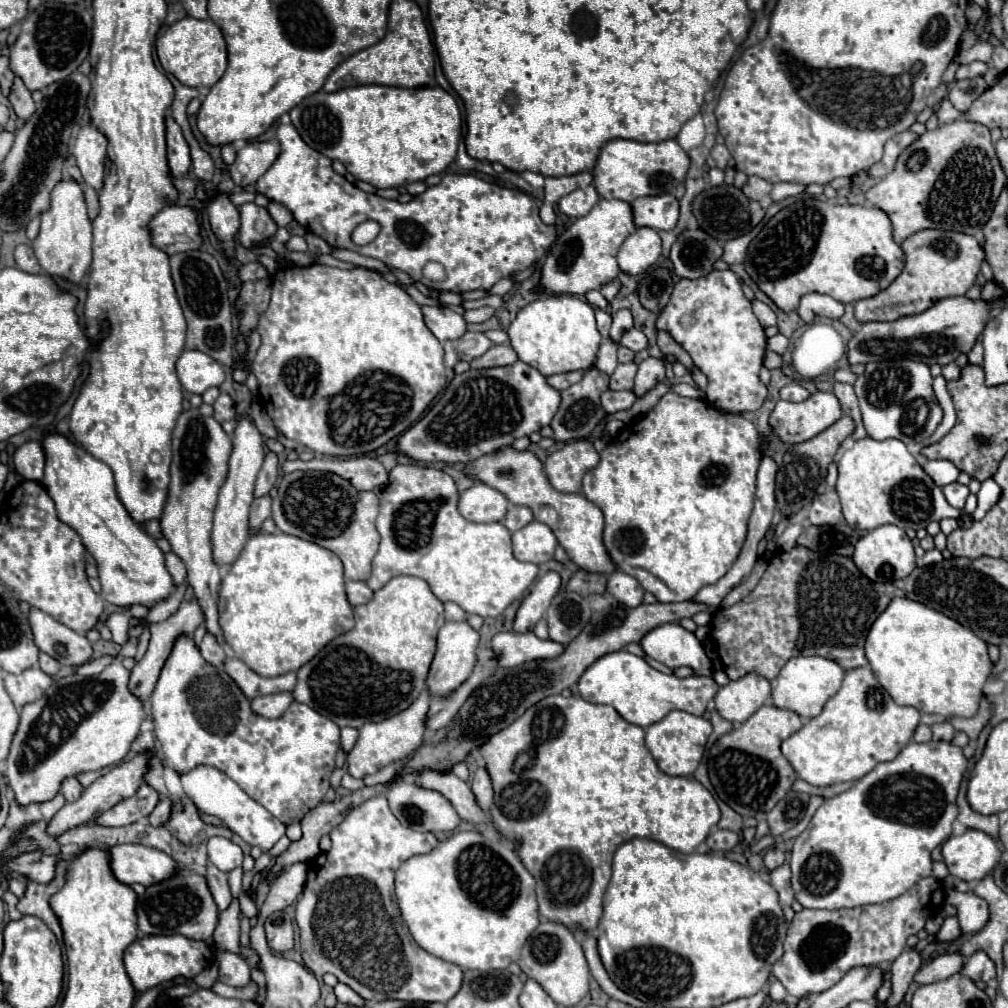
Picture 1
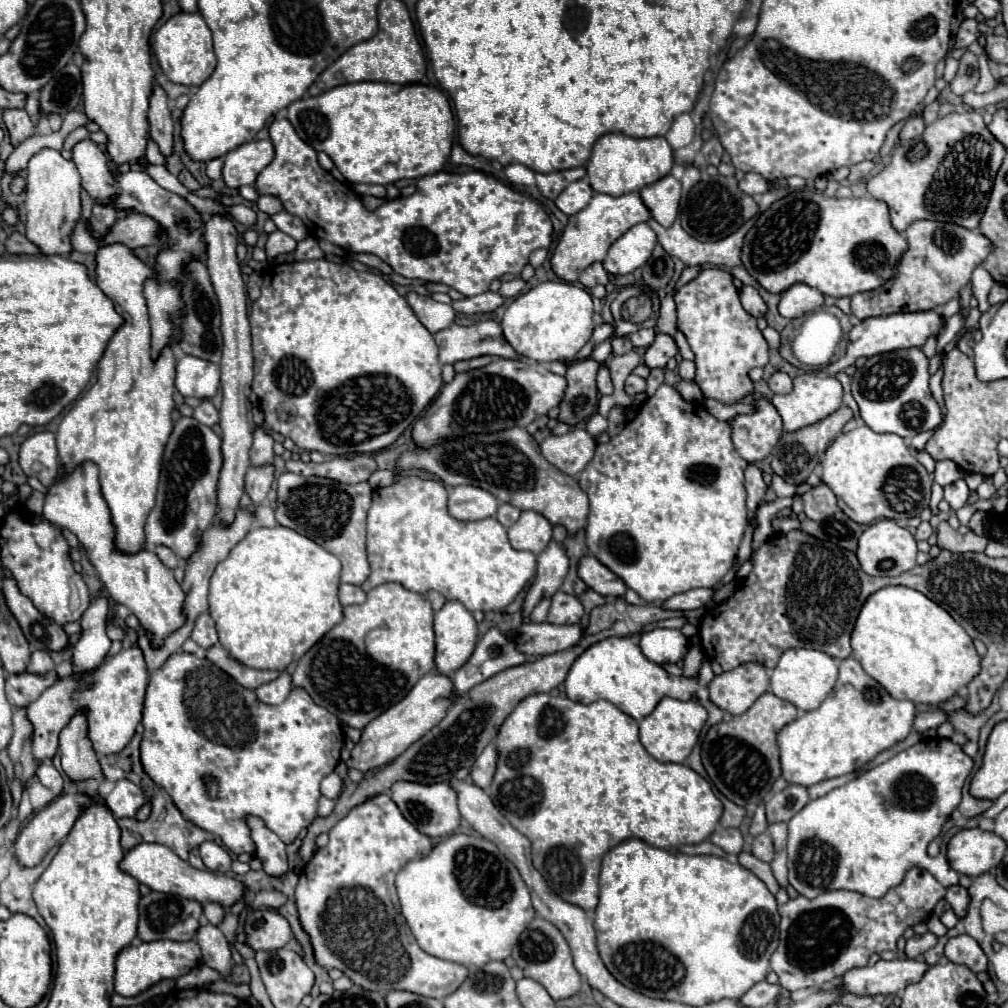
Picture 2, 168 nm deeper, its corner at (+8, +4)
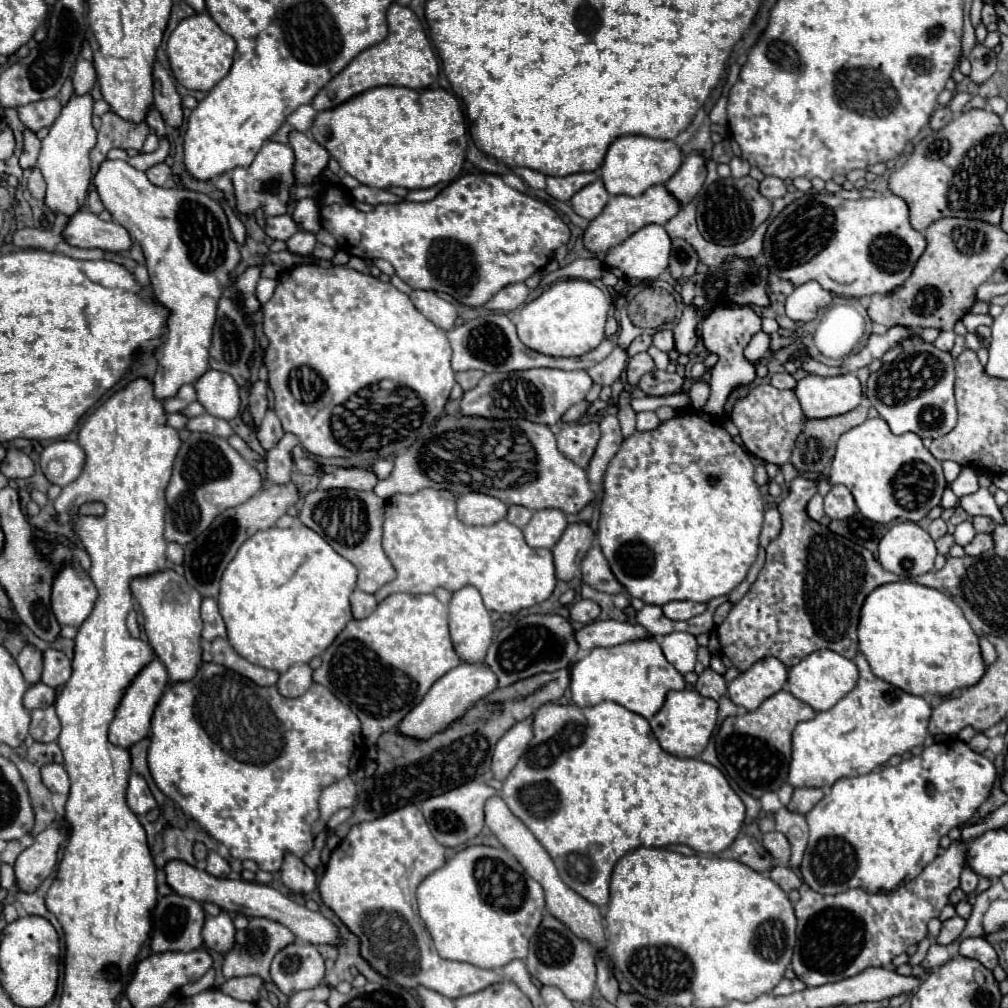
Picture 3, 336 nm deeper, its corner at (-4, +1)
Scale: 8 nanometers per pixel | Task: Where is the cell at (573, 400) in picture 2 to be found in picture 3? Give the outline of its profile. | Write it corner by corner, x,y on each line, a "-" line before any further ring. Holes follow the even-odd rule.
614,347
614,351
604,361
588,369
588,375
598,385
612,385
626,369
626,359
628,359
628,353
622,347

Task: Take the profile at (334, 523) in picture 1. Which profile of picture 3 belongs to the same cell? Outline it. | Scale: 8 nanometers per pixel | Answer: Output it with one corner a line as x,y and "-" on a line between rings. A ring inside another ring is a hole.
314,489
304,497
304,505
298,513
302,525
310,527
334,551
346,557
358,569
358,589
366,593
378,591
382,585
396,577
396,571
382,549
382,521
386,501
374,495
374,491
354,489

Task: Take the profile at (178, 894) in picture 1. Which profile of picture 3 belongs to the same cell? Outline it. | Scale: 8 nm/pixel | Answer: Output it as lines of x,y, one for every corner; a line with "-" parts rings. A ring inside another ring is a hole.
170,893
166,897
162,897
156,903
154,909
154,917
152,917
152,951
154,953
164,953
164,951
194,951
202,945
202,925
206,921
206,913
202,909
202,903

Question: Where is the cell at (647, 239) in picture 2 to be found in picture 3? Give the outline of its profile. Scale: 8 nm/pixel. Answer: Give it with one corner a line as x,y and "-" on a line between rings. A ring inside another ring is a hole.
646,225
634,235
630,235
622,245
608,251
604,257
606,269
622,279
658,279
658,275
668,267
670,257
670,237
662,225

